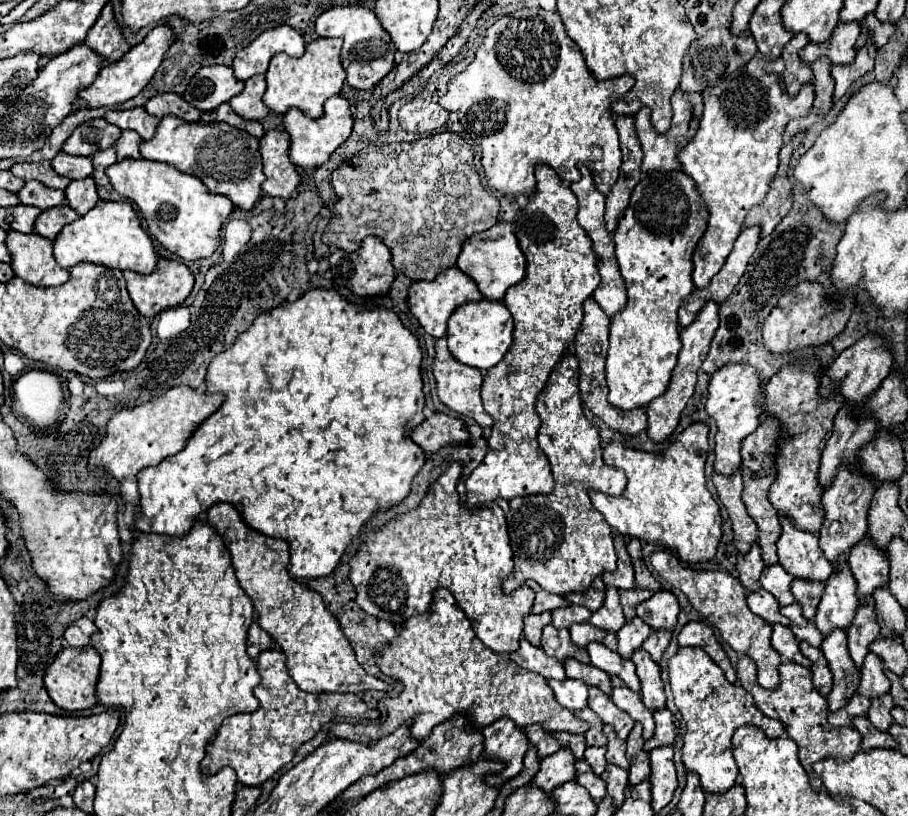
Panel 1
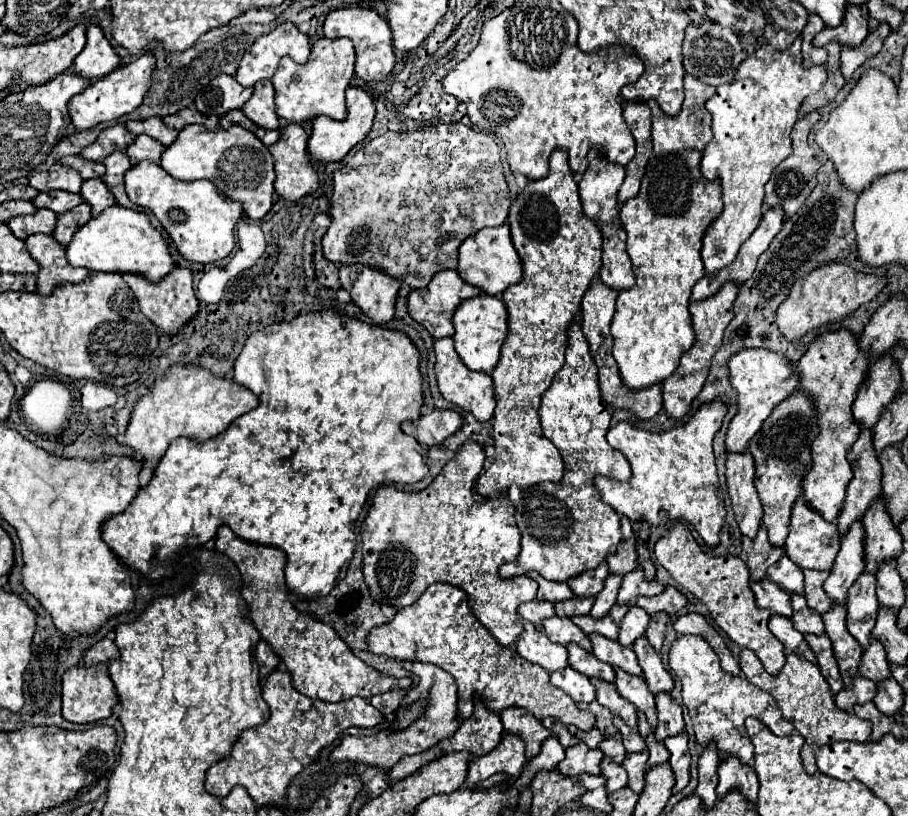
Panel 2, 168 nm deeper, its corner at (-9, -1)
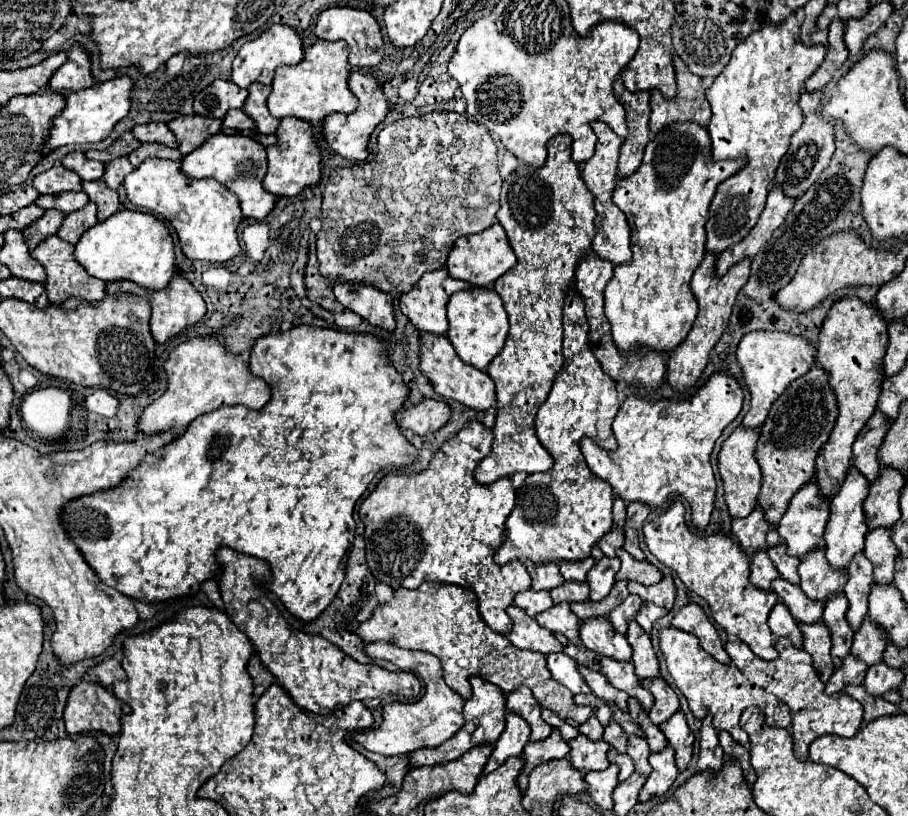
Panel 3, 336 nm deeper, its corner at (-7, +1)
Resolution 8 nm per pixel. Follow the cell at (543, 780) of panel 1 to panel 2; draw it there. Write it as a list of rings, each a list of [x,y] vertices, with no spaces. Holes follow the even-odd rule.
[[[579,743],[575,747],[569,747],[567,751],[567,757],[559,763],[559,771],[563,775],[583,775],[583,773],[589,773],[589,775],[601,775],[601,759],[603,759],[603,751],[601,749],[589,749],[585,743]]]

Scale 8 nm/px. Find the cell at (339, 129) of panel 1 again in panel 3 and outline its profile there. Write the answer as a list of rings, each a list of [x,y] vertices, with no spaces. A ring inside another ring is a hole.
[[[351,73],[349,75],[349,89],[359,99],[359,107],[351,115],[331,113],[329,117],[325,117],[325,123],[323,123],[323,131],[321,133],[323,133],[323,139],[325,139],[327,147],[331,151],[335,151],[337,155],[341,155],[343,159],[347,159],[347,161],[363,161],[367,157],[369,135],[385,119],[385,115],[389,111],[389,103],[385,99],[383,91],[379,89],[379,85],[377,85],[377,81],[375,81],[373,75]]]

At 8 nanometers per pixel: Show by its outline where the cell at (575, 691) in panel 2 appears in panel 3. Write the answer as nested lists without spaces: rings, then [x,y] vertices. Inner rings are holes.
[[[551,653],[547,657],[547,667],[553,675],[555,681],[559,681],[561,685],[565,685],[571,693],[591,693],[589,685],[585,683],[585,679],[581,677],[579,669],[577,669],[577,661],[573,661],[571,657],[567,657],[565,653]]]

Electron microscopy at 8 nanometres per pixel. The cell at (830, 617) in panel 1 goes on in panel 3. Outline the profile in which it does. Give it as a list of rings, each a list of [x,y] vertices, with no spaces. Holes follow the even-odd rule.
[[[849,469],[845,483],[841,485],[841,491],[831,499],[831,517],[829,523],[825,527],[825,543],[827,543],[827,561],[831,565],[833,571],[841,571],[849,565],[849,561],[857,555],[863,553],[865,547],[865,535],[867,535],[867,525],[865,525],[865,513],[863,513],[863,501],[867,497],[869,491],[869,483],[865,481],[865,477],[861,473],[857,473],[857,469]]]

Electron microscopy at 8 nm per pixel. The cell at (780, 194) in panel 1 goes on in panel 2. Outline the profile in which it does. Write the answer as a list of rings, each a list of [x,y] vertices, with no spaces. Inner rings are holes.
[[[813,111],[813,113],[801,117],[801,119],[795,123],[795,129],[793,129],[793,133],[791,133],[791,139],[793,139],[793,153],[791,153],[785,161],[781,161],[781,163],[775,167],[775,171],[773,171],[771,179],[769,179],[769,183],[765,185],[765,203],[771,205],[771,207],[781,205],[781,207],[785,209],[785,215],[787,215],[787,217],[795,215],[795,211],[801,209],[801,205],[805,203],[805,199],[809,197],[809,193],[811,193],[811,191],[815,189],[815,185],[817,185],[817,175],[815,175],[815,173],[819,171],[819,167],[821,167],[823,163],[815,157],[815,153],[813,153],[813,149],[811,149],[811,145],[809,145],[809,133],[811,133],[811,129],[813,129],[813,125],[815,125],[817,121],[819,121],[819,111]]]

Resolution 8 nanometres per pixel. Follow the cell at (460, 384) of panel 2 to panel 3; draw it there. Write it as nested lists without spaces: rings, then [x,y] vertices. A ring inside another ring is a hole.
[[[423,333],[419,345],[421,345],[421,371],[431,381],[437,395],[447,397],[447,399],[455,399],[475,411],[487,411],[489,407],[493,407],[493,403],[495,403],[493,379],[485,371],[479,371],[479,369],[465,365],[457,357],[451,341],[445,335]]]

